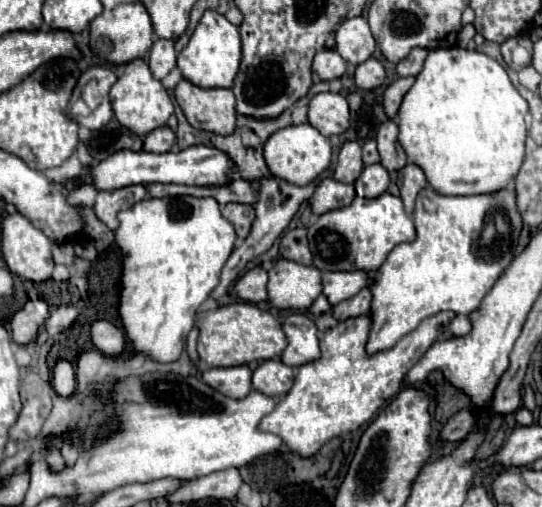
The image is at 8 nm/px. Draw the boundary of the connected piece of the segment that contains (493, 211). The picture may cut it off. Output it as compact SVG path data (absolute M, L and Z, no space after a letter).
M430 186L416 198L414 224L416 240L398 244L374 274L370 286L372 328L366 344L370 356L392 348L422 320L444 310L454 312L454 318L440 328L442 334L466 336L470 332L468 314L480 306L480 300L512 262L524 228L512 190L492 196L442 196Z

